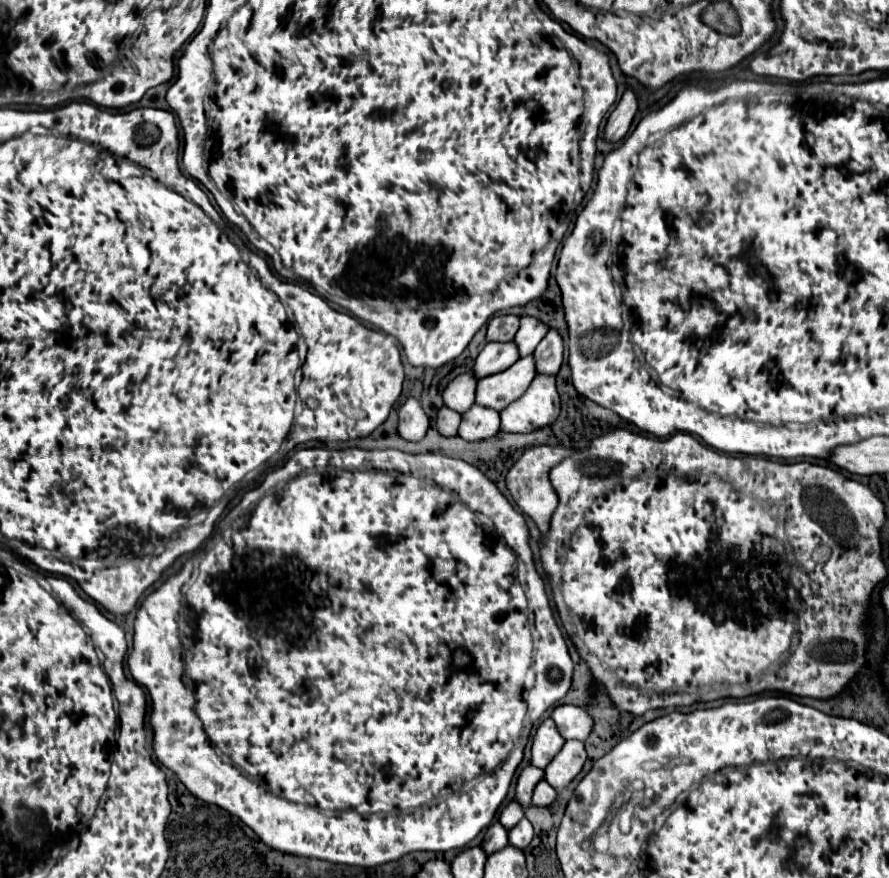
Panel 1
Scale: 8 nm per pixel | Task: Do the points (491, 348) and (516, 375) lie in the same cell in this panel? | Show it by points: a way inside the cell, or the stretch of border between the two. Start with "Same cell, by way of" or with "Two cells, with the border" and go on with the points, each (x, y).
Two cells, with the border (479, 378), (489, 377), (506, 371), (508, 367), (512, 367), (521, 358)

